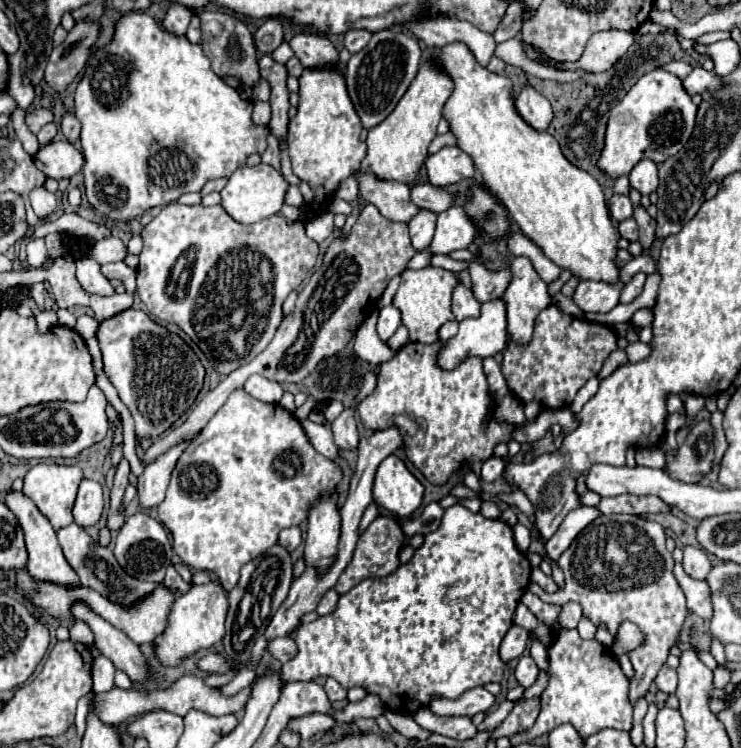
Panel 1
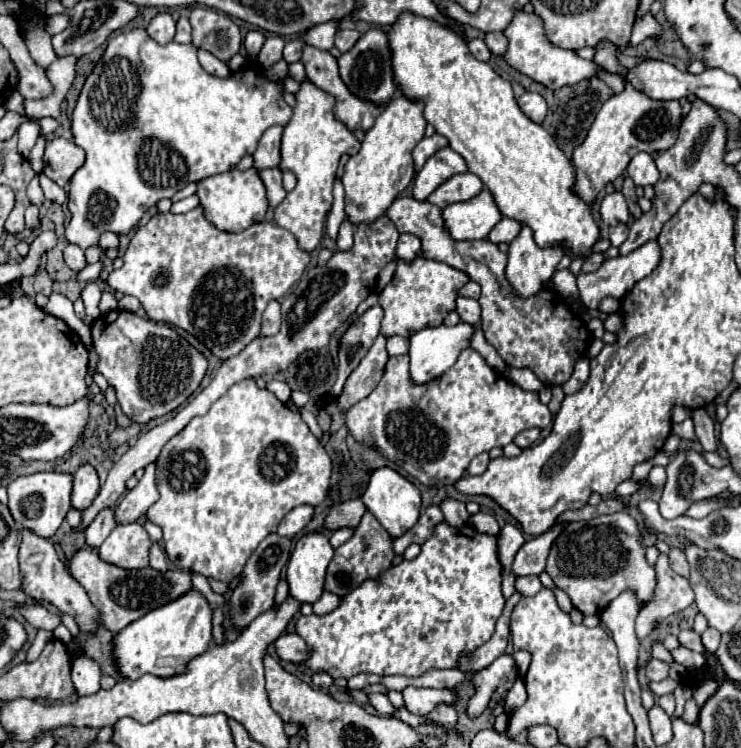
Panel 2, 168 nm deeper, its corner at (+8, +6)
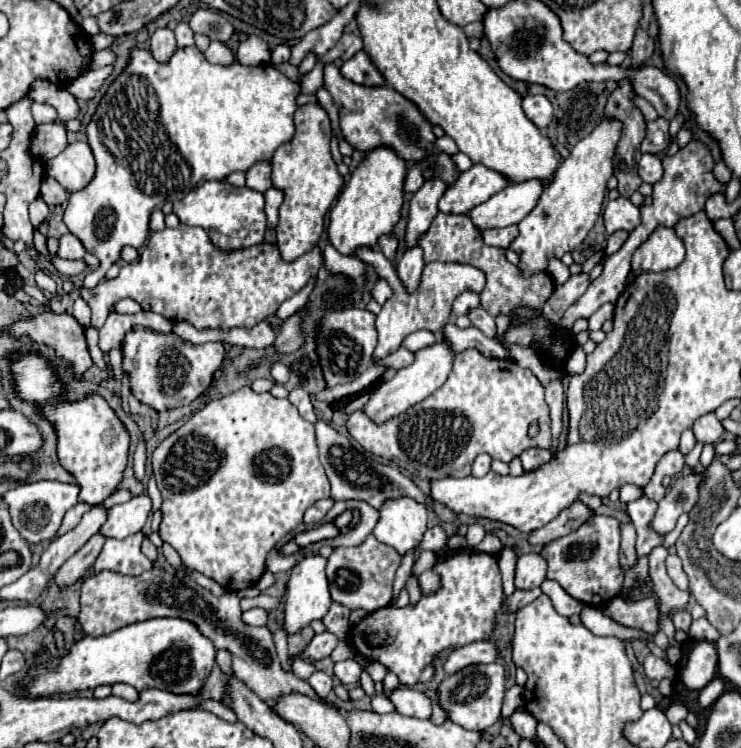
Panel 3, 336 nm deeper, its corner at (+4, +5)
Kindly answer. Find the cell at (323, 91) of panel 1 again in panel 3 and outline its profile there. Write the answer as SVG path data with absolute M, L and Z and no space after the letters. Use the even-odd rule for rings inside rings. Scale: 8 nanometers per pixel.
M305 104L295 112L293 140L279 146L277 152L273 154L271 160L273 188L283 192L283 204L279 206L279 224L275 228L277 248L285 262L297 260L317 244L323 232L323 218L345 184L343 176L337 172L337 164L331 158L329 140L331 124L327 112L321 108L321 104Z

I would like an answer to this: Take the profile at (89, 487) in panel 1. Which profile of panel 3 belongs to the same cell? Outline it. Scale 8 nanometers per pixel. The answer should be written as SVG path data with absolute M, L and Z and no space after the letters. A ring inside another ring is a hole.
M11 352L9 370L13 374L13 392L17 398L27 400L39 408L39 414L51 422L57 434L57 456L59 464L73 474L81 488L79 498L87 504L99 504L111 496L121 480L127 466L129 432L115 416L107 400L99 394L89 394L83 400L63 400L65 386L55 374L55 366L43 358L41 352Z

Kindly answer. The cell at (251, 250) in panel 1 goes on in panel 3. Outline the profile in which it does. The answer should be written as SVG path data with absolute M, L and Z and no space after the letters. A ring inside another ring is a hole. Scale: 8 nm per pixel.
M179 224L177 228L165 228L161 232L151 232L147 240L147 250L141 252L139 260L127 264L121 268L119 276L115 280L99 282L93 290L81 288L79 296L89 304L91 308L91 324L95 328L101 328L107 314L113 310L113 306L123 298L133 298L143 310L157 312L171 322L191 322L195 328L253 328L267 316L275 314L279 304L283 304L287 298L297 294L309 278L317 274L321 268L323 256L319 246L309 250L307 254L297 258L291 264L285 264L277 246L261 242L259 246L245 248L245 250L233 250L233 252L221 252L215 248L207 236L207 232L199 226L187 226Z

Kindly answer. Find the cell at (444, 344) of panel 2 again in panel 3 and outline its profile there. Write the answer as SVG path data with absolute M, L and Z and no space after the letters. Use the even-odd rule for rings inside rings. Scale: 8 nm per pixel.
M441 338L437 340L437 344L419 350L417 358L411 366L401 368L391 380L387 380L387 382L383 382L375 388L375 392L369 396L369 400L365 402L361 412L367 414L375 424L383 424L383 422L403 414L403 410L409 410L411 406L415 406L417 402L427 398L429 394L433 394L447 380L447 376L451 372L451 366L453 366L453 356L455 354L451 352L449 344Z

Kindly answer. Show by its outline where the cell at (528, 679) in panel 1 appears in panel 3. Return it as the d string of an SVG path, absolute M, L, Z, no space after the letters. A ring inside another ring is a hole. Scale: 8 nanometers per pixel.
M471 664L447 676L437 688L437 702L449 720L465 730L487 730L501 718L501 702L505 694L505 670L501 664Z

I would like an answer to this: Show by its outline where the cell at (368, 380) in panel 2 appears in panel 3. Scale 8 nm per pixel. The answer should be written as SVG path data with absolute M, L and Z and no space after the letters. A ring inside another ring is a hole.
M401 346L397 352L389 354L387 358L383 358L383 360L377 362L377 364L383 364L383 366L387 366L387 368L395 368L395 370L399 370L399 368L409 366L413 360L415 360L415 352L411 352L411 350L407 350L407 348Z

